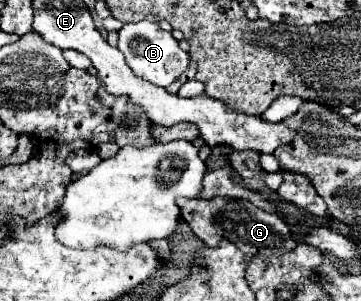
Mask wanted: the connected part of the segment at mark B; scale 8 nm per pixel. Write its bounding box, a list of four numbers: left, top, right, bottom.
[119,20,189,88]

